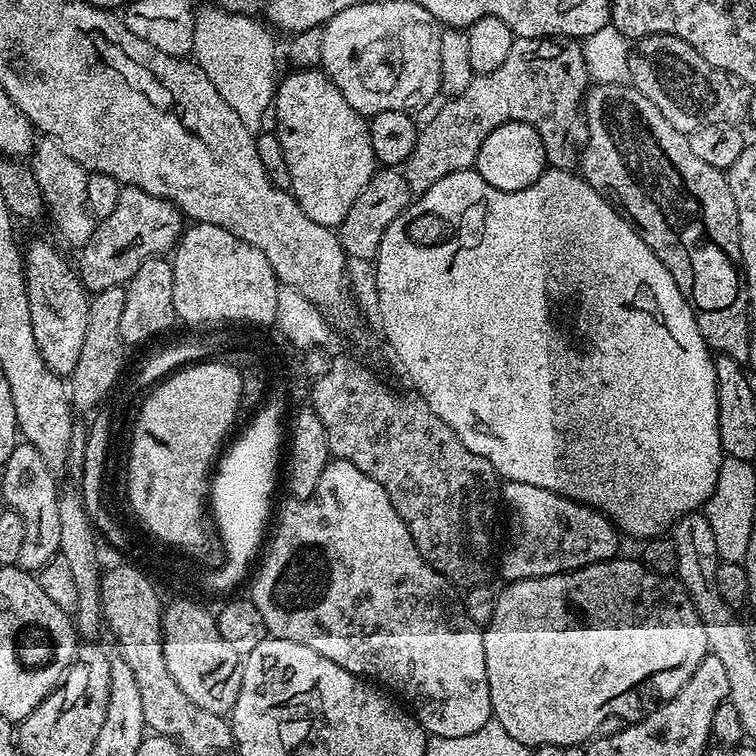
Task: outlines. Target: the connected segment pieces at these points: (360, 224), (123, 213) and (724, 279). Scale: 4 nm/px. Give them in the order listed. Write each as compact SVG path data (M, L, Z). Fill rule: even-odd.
M392 166L377 167L366 190L362 190L358 198L354 198L354 206L350 206L346 218L338 225L340 245L344 248L345 257L353 261L375 261L382 234L386 234L386 226L390 226L390 222L394 222L394 218L398 218L398 214L402 214L402 210L406 210L413 199L413 190L406 182L403 171Z
M121 187L118 207L93 227L92 237L79 249L80 281L92 294L127 285L142 262L171 253L185 228L185 217L169 200L163 200L141 188Z
M627 83L596 84L587 93L586 99L582 104L582 112L586 117L588 141L585 144L583 141L582 151L578 156L579 175L599 196L604 197L617 212L623 215L624 219L640 235L642 242L646 242L646 246L650 246L650 250L654 250L658 262L662 262L662 266L666 266L666 270L670 270L670 278L674 278L674 282L678 282L678 290L682 290L682 294L687 298L688 303L692 305L692 313L698 322L698 330L704 335L704 341L708 344L709 349L721 356L729 356L741 362L747 361L748 321L746 313L748 311L748 302L744 298L736 300L736 294L740 292L740 279L742 276L740 267L740 231L738 230L738 210L734 206L734 194L730 194L727 175L721 169L702 162L702 158L698 158L694 154L694 150L690 150L690 142L687 135L678 131L674 126L670 126L670 122L666 122L666 118L662 118L662 110L658 110L658 106L654 106L654 102L650 102L650 98L646 98L638 89L629 86Z

